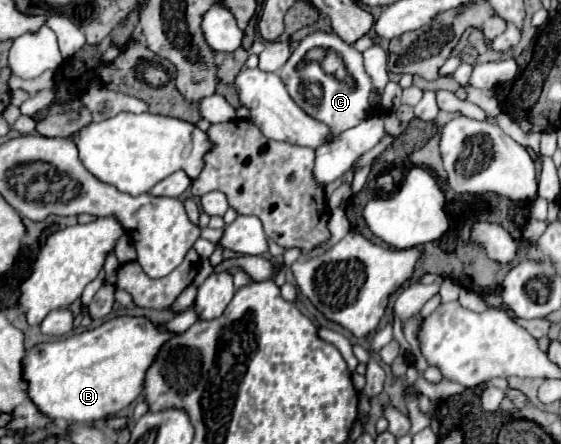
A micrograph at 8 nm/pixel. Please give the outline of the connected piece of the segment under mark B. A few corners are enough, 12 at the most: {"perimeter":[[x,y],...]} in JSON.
{"perimeter":[[146,316],[42,342],[34,404],[80,424],[124,410],[176,332]]}

